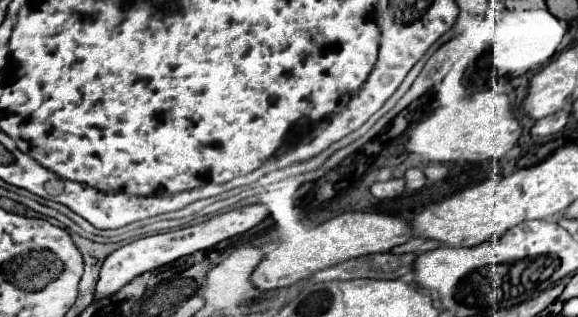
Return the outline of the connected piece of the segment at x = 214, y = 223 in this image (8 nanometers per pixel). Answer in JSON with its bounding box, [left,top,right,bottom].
[96,205,271,299]

